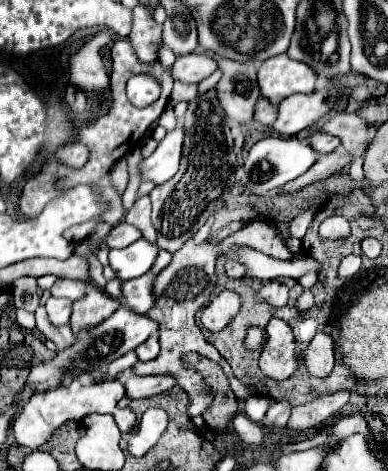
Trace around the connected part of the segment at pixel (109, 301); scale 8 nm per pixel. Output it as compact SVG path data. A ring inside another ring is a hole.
M91 286L83 298L73 302L73 314L71 314L73 334L77 334L85 326L103 322L105 318L109 318L109 314L113 314L119 308L119 304L121 304L119 300L111 298L101 288Z

